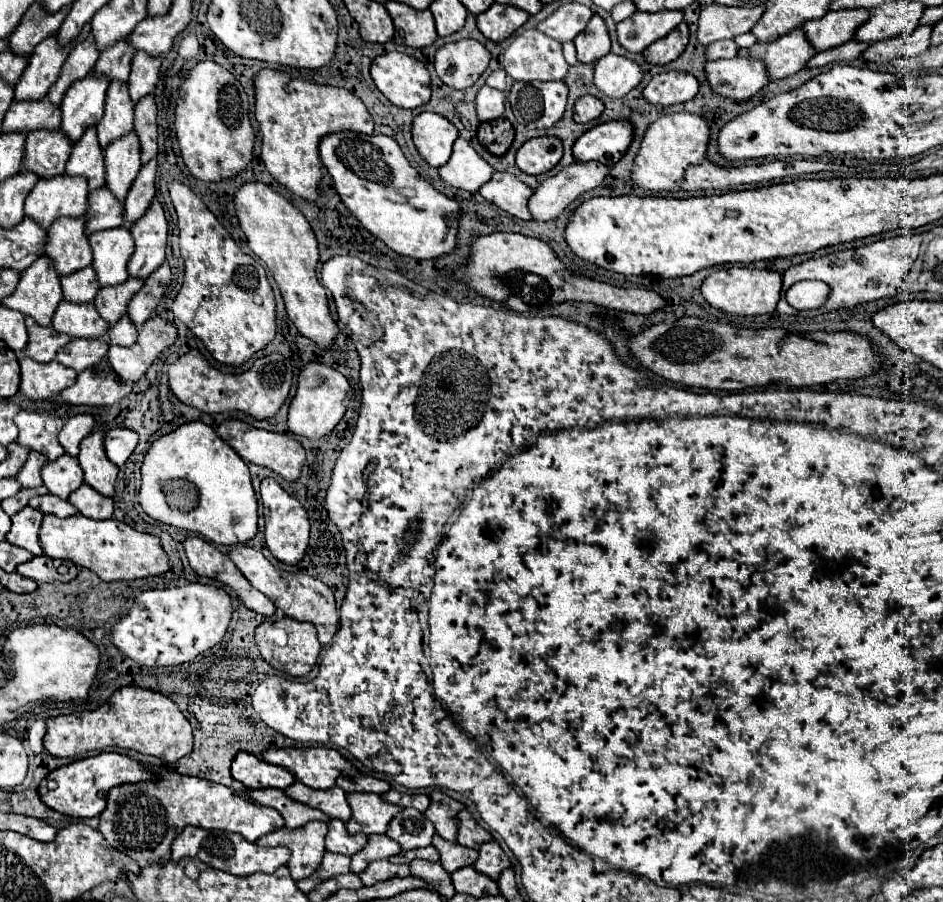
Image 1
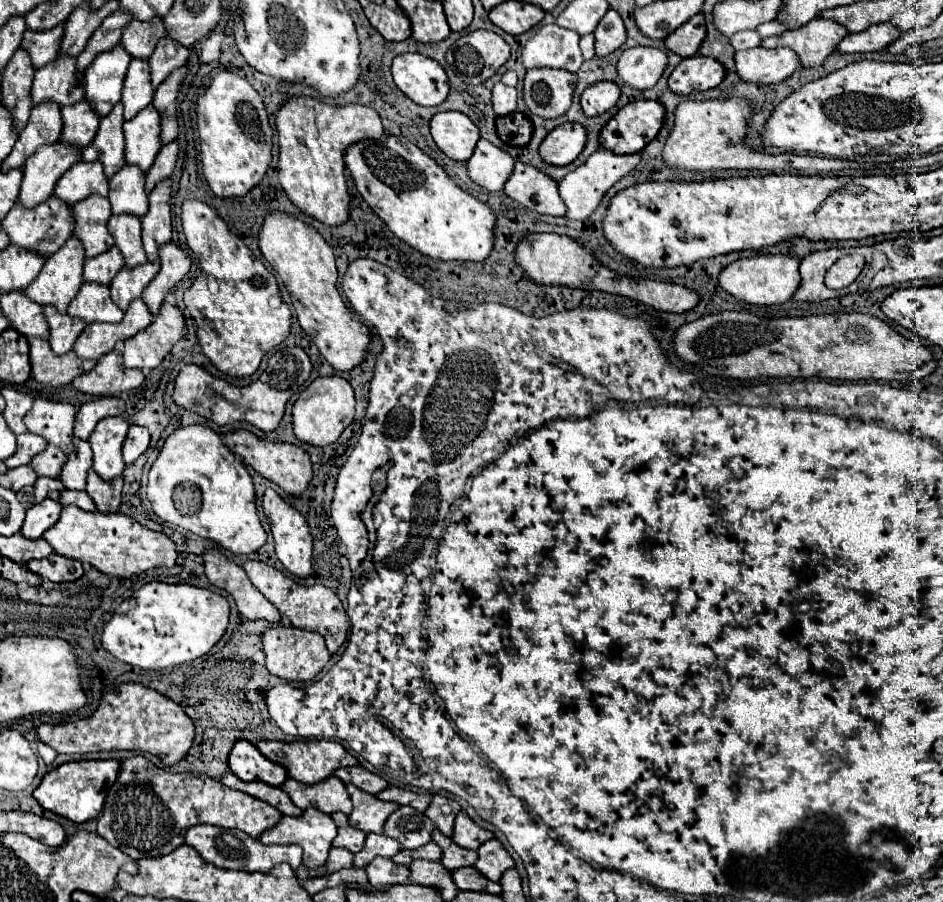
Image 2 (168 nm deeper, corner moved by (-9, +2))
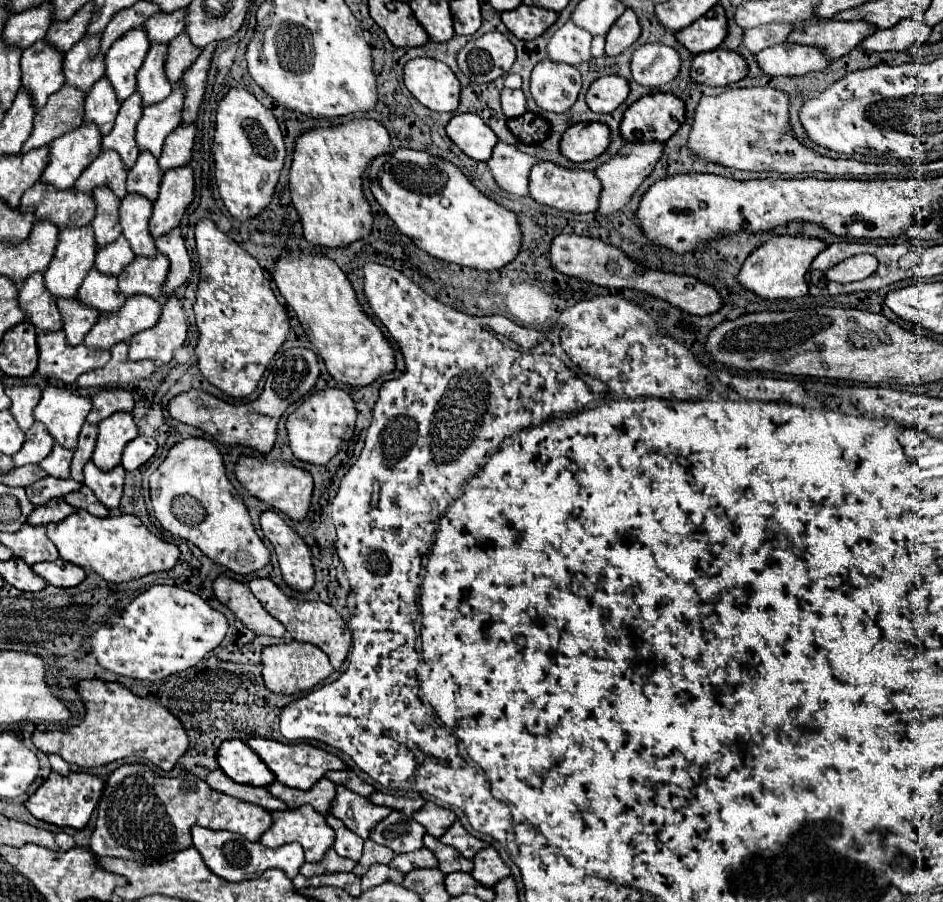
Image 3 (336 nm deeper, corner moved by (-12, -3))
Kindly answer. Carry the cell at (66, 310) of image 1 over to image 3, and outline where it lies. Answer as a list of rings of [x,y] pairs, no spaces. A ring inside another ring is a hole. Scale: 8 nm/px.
[[[92,268],[78,290],[78,300],[98,308],[100,312],[116,312],[126,298],[122,298],[122,292],[118,290],[118,278]]]

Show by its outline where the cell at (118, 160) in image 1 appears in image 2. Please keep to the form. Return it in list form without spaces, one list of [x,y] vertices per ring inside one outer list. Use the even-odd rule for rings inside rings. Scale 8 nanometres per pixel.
[[[149,105],[131,121],[123,123],[125,131],[125,163],[137,165],[143,173],[153,165],[159,141],[159,113]]]

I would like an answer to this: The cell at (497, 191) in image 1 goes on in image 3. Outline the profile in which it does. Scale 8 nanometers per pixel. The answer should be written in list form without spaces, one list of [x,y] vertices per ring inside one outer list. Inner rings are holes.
[[[540,162],[532,168],[530,174],[530,196],[546,206],[568,210],[568,212],[596,212],[600,198],[602,182],[590,170],[582,168],[562,168],[552,162]]]

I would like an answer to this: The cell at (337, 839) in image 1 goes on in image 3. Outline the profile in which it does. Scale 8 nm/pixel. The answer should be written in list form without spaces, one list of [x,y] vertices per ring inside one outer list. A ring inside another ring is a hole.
[[[326,816],[326,822],[330,824],[330,828],[336,832],[336,842],[334,842],[334,850],[350,860],[360,860],[362,856],[362,838],[358,838],[358,834],[352,834],[350,830],[346,830],[346,826],[342,826],[342,822],[338,822],[338,818],[334,816]]]

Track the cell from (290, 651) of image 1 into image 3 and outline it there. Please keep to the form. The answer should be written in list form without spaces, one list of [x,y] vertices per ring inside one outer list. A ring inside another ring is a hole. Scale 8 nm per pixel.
[[[290,642],[290,644],[280,644],[280,646],[268,646],[262,650],[262,680],[266,688],[274,694],[296,694],[296,692],[306,692],[324,682],[334,668],[330,666],[328,656],[312,644],[300,644],[300,642]]]

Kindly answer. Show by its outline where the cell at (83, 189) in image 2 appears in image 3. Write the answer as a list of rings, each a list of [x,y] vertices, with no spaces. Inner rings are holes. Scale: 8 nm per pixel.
[[[104,150],[82,172],[82,176],[76,180],[74,188],[90,194],[96,186],[106,184],[108,188],[114,190],[114,194],[118,198],[124,198],[128,194],[126,174],[128,174],[128,170],[126,170],[126,166],[122,166],[122,158],[118,158],[118,154],[114,154],[114,150]]]

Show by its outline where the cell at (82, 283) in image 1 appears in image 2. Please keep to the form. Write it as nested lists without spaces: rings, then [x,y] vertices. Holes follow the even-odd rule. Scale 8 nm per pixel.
[[[111,247],[107,253],[99,257],[91,257],[83,265],[83,281],[85,283],[99,283],[109,285],[113,277],[123,269],[123,257],[119,249]]]

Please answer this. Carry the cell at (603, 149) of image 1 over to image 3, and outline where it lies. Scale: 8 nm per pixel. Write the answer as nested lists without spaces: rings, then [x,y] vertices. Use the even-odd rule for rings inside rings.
[[[654,92],[642,96],[626,110],[620,130],[628,142],[666,142],[684,120],[686,106],[682,106],[682,98],[668,92]]]

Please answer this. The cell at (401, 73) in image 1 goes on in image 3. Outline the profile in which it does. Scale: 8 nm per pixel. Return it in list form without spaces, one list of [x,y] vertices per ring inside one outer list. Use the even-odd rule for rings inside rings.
[[[432,58],[406,62],[404,84],[412,96],[430,110],[454,112],[460,104],[460,82],[444,62]]]

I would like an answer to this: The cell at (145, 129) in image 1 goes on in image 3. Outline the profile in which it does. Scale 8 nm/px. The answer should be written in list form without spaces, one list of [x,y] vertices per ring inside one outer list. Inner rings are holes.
[[[216,42],[206,46],[202,50],[202,54],[198,56],[198,60],[182,76],[182,82],[186,86],[182,124],[192,124],[196,120],[196,116],[198,116],[198,108],[202,104],[202,98],[204,98],[206,78],[208,78],[208,70],[210,70],[210,62],[212,62],[214,50],[216,50]]]

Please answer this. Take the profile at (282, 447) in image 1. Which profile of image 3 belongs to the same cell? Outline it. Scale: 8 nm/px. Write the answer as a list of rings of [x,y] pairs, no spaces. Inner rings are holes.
[[[242,456],[236,464],[236,478],[238,482],[258,500],[266,502],[274,510],[286,514],[290,520],[300,522],[306,518],[308,508],[310,508],[310,498],[312,498],[312,476],[310,472],[296,468],[294,464],[288,462],[266,462],[262,458],[252,458],[252,456]]]

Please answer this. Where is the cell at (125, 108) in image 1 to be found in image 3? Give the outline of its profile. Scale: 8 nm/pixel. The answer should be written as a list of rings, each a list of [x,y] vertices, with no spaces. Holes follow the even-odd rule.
[[[152,44],[148,56],[138,72],[138,92],[142,94],[144,106],[162,102],[172,92],[170,80],[166,80],[166,72],[162,70],[166,60],[166,44]]]

